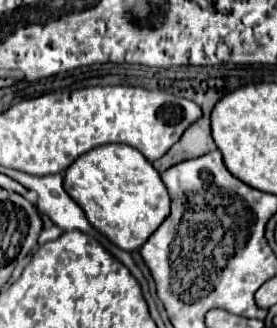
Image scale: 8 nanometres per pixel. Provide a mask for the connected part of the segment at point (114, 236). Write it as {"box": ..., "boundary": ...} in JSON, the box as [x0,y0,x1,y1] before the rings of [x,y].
{"box":[63,145,169,251],"boundary":[[[103,145],[81,155],[63,177],[69,197],[85,211],[89,223],[123,251],[141,249],[169,215],[169,193],[153,165],[129,145]]]}

